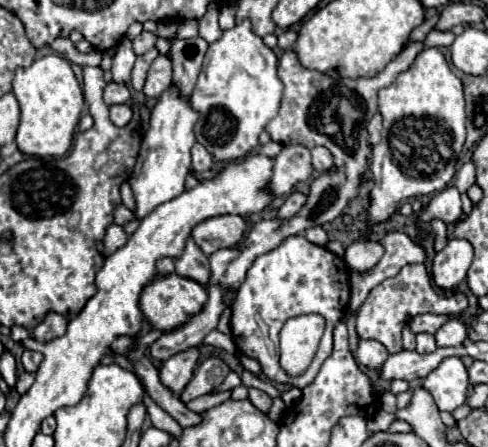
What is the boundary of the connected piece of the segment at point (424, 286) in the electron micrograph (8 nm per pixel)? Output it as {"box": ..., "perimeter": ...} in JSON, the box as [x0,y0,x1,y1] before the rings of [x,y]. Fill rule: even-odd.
{"box":[357,265,467,353],"perimeter":[[[405,265],[395,277],[385,279],[379,283],[367,299],[363,301],[361,309],[357,311],[357,335],[361,339],[375,339],[387,347],[389,353],[399,353],[403,349],[401,345],[401,331],[405,323],[419,315],[419,313],[435,313],[435,315],[447,315],[455,317],[467,309],[467,297],[461,291],[449,291],[443,293],[435,287],[431,281],[425,265]]]}

